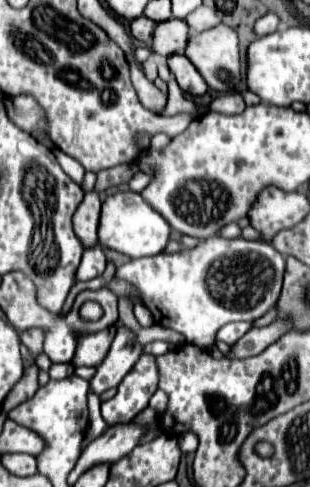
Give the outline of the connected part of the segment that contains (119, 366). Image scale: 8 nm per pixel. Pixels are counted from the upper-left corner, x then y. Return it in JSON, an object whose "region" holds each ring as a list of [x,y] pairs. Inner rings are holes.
{"region":[[[118,328],[116,338],[112,342],[112,348],[110,348],[108,356],[104,358],[104,362],[98,366],[98,372],[90,380],[92,392],[96,396],[100,396],[102,392],[118,386],[122,382],[122,378],[134,366],[134,360],[138,358],[140,350],[142,348],[136,344],[134,334],[130,330]]]}

